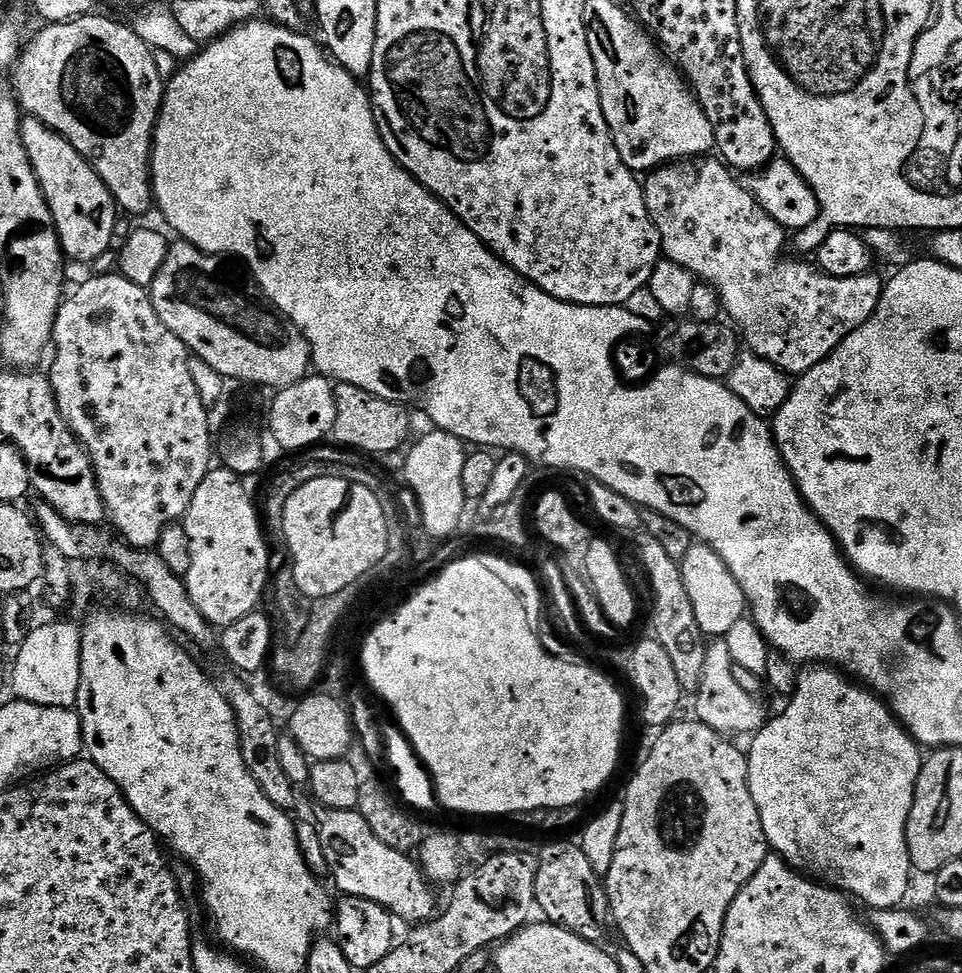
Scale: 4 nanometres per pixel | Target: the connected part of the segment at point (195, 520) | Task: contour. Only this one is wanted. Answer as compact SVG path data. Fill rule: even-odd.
M217 467L198 486L198 494L194 494L194 502L182 521L186 538L190 538L188 593L194 606L214 626L233 624L238 618L257 611L256 603L268 580L268 548L244 484L235 473Z

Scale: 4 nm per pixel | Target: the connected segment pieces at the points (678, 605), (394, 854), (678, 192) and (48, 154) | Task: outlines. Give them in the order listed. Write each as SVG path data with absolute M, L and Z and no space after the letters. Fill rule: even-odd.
M641 535L640 564L648 575L648 584L652 587L652 632L651 635L666 650L670 663L674 665L681 693L694 694L702 682L702 669L706 666L708 644L702 626L694 614L694 605L690 603L690 594L686 594L686 582L682 582L680 565L659 542L650 535Z
M324 810L319 814L320 852L332 871L333 882L341 888L340 892L345 897L369 899L384 907L400 922L427 922L437 915L433 885L423 867L409 853L390 850L386 842L378 842L374 830L366 826L366 818L362 818L359 810ZM348 860L364 860L364 864L351 864Z
M712 154L673 160L655 170L649 171L646 179L643 181L648 213L660 235L660 246L663 255L678 266L690 270L693 276L699 278L717 292L723 315L725 317L728 315L729 318L727 317L727 319L738 329L747 351L761 356L766 362L772 363L775 367L787 373L789 377L799 378L804 373L814 370L814 366L818 366L818 362L826 359L843 340L850 334L854 334L854 330L858 330L858 326L862 326L862 322L866 322L870 318L870 314L874 314L874 310L880 301L880 296L884 293L885 281L883 279L879 280L878 277L874 276L875 274L856 277L832 277L825 272L821 272L815 263L803 264L800 260L784 260L784 244L786 248L785 229L781 228L778 222L774 222L774 218L770 218L770 214L766 214L766 210L762 210L760 203L752 197L751 191L745 185L743 188L735 178L737 179L733 169L729 168L723 159L717 158Z
M25 115L22 119L22 142L26 146L26 154L30 154L42 194L50 206L65 257L69 261L91 262L109 252L113 247L112 239L116 236L116 199L102 178L98 178L90 162L82 158L82 154L78 154L78 150L62 138L62 134L33 116Z

